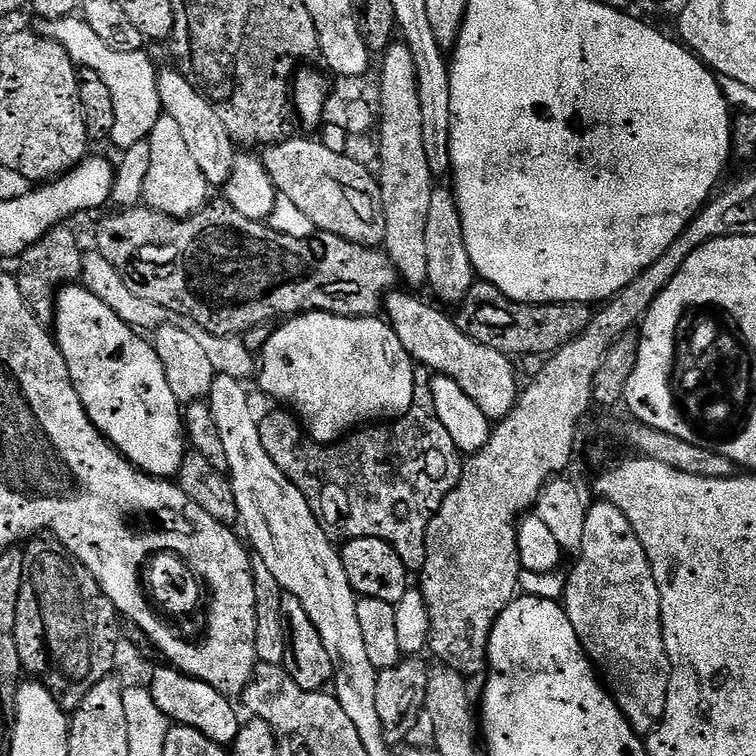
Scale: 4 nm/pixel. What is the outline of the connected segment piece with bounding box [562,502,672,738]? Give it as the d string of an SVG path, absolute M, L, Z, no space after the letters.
M596 502L589 507L586 514L586 530L582 530L582 546L578 559L580 561L573 566L572 573L567 573L564 582L564 613L570 618L580 644L584 647L584 653L598 669L603 683L616 699L626 722L630 722L630 726L641 738L647 737L658 727L660 719L664 716L666 694L670 690L672 673L662 634L660 595L658 582L654 582L654 570L626 514L622 514L618 506L607 502Z

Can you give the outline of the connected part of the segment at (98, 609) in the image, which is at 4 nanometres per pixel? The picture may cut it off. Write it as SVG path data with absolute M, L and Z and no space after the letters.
M32 538L27 541L24 553L24 577L18 594L18 610L14 638L18 646L20 667L29 677L45 684L54 699L65 710L74 710L102 682L113 675L114 650L121 638L121 625L114 602L106 598L102 586L55 538Z

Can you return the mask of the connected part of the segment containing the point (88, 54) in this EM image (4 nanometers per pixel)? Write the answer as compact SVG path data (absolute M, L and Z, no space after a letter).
M80 14L64 16L60 20L49 20L43 27L43 35L57 40L70 54L70 58L76 64L77 69L89 68L94 70L94 74L98 74L102 78L102 82L106 82L106 86L110 86L110 94L114 97L114 130L110 137L111 143L116 143L117 149L123 150L130 146L138 146L138 142L147 140L162 114L158 82L156 81L158 68L157 65L152 65L151 58L146 54L147 51L127 52L126 50L114 50L114 46L106 46L106 42L102 42L102 38L98 38L98 34L94 34L94 30L90 30L90 26Z

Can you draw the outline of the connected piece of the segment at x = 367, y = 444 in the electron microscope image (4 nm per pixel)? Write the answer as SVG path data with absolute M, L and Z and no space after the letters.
M417 367L414 398L405 416L379 426L361 427L335 444L315 444L308 439L299 419L291 411L272 412L260 420L260 437L262 446L266 446L266 454L270 454L278 470L282 470L282 474L286 474L286 478L290 478L290 482L302 490L325 534L336 542L358 538L386 540L412 574L418 574L424 568L426 530L432 517L444 499L456 489L464 472L462 454L454 446L454 438L446 434L446 426L442 426L434 410L432 378L433 373L427 368Z

